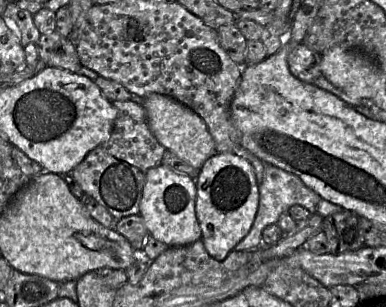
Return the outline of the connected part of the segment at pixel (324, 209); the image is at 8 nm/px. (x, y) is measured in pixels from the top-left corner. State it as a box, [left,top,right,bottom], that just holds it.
[234,164,343,251]

